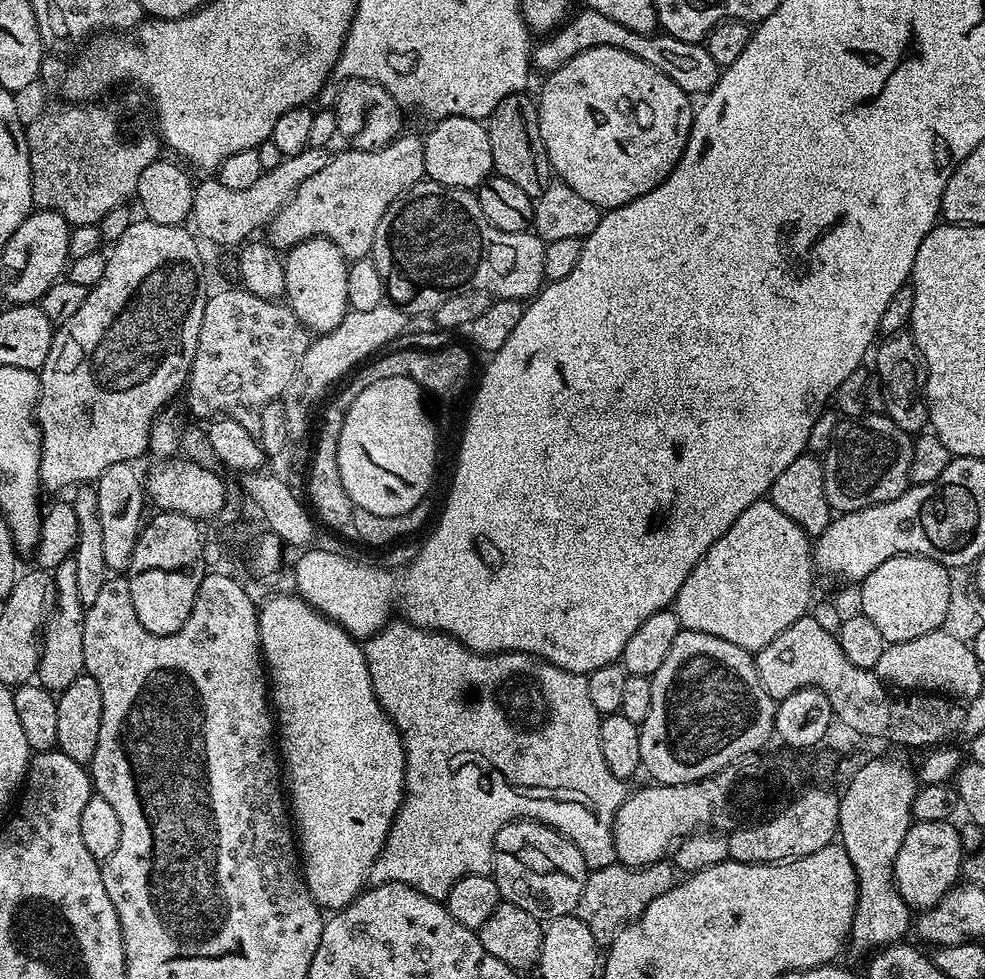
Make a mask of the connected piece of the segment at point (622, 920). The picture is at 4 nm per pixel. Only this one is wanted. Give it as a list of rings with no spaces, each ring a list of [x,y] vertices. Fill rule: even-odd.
[[[614,862],[605,868],[591,869],[575,915],[582,922],[586,922],[586,927],[590,929],[590,934],[594,934],[597,945],[607,945],[623,928],[637,920],[646,910],[646,906],[654,902],[654,898],[666,894],[666,890],[672,888],[672,872],[674,873],[673,865],[668,862],[647,864],[641,868],[629,868],[627,864]]]

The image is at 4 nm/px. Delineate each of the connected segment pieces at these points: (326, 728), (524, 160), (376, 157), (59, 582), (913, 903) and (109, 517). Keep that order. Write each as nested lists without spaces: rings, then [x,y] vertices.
[[[291,595],[276,596],[265,608],[263,605],[259,609],[260,651],[263,663],[266,665],[266,676],[270,681],[270,704],[274,709],[275,723],[278,725],[278,752],[282,757],[282,772],[286,777],[286,796],[290,801],[290,816],[294,821],[294,835],[298,841],[298,855],[302,861],[304,881],[308,884],[308,893],[316,899],[321,909],[339,910],[345,908],[364,891],[368,884],[368,872],[384,848],[384,839],[388,836],[393,815],[405,798],[404,744],[400,740],[400,731],[376,701],[361,641],[351,636],[345,628],[338,626],[328,616],[317,612],[305,600],[300,599],[299,595]]]
[[[522,91],[502,98],[502,102],[498,102],[492,115],[488,117],[486,127],[495,175],[510,178],[514,186],[519,186],[521,190],[526,190],[528,196],[535,198],[552,183],[554,173],[550,158],[546,154],[546,146],[542,142],[538,104],[528,95],[527,91]]]
[[[407,132],[397,136],[384,148],[363,152],[359,146],[352,146],[349,152],[340,152],[337,156],[335,153],[318,174],[311,175],[298,186],[284,208],[276,211],[276,216],[266,228],[267,243],[277,250],[287,250],[304,240],[321,236],[334,242],[349,261],[365,259],[374,246],[374,234],[378,230],[378,222],[382,222],[382,214],[386,214],[397,198],[405,196],[413,186],[425,179],[423,139]]]
[[[69,558],[54,570],[56,581],[56,603],[53,604],[42,629],[42,651],[36,667],[35,679],[46,691],[59,694],[74,682],[74,678],[85,675],[82,654],[82,634],[84,633],[84,613],[86,605],[78,598],[78,570]]]
[[[916,820],[908,829],[906,838],[902,838],[902,846],[898,849],[894,862],[894,878],[896,888],[909,908],[932,908],[961,879],[966,851],[964,852],[964,844],[960,841],[960,832],[954,825],[955,823],[946,820]]]
[[[131,463],[110,466],[94,484],[98,494],[98,522],[102,526],[104,556],[109,573],[112,574],[120,574],[127,569],[140,537],[140,529],[146,522],[145,481],[141,473],[136,473],[132,468],[135,467]]]

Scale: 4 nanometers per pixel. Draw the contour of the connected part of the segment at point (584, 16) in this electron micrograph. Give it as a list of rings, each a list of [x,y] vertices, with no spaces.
[[[581,7],[579,11],[573,11],[559,28],[535,41],[532,50],[532,67],[537,73],[556,72],[563,64],[570,62],[570,58],[586,50],[610,46],[626,50],[626,54],[634,54],[634,58],[642,58],[642,62],[650,62],[650,66],[662,70],[662,74],[666,74],[670,82],[674,82],[686,93],[707,94],[718,82],[722,71],[721,65],[716,64],[714,58],[710,58],[703,43],[691,44],[667,34],[626,30],[626,26],[618,26],[614,18],[606,18],[606,14],[598,14],[598,10]]]

